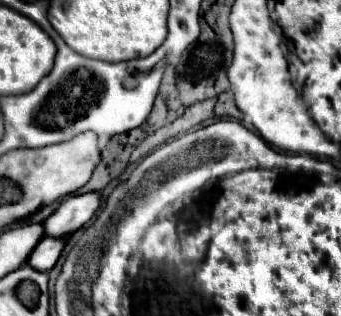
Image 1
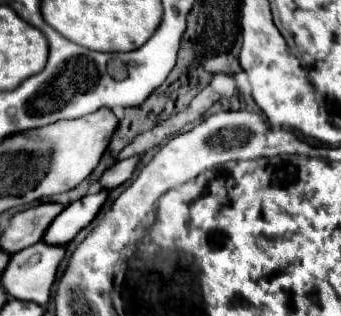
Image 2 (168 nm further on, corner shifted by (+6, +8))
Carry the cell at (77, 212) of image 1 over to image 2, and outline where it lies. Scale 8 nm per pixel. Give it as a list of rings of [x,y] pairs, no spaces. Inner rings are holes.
[[[133,156],[129,160],[119,160],[109,170],[105,170],[103,176],[99,178],[99,190],[113,190],[119,184],[123,184],[125,180],[129,180],[129,176],[133,174],[139,158],[141,156]]]

